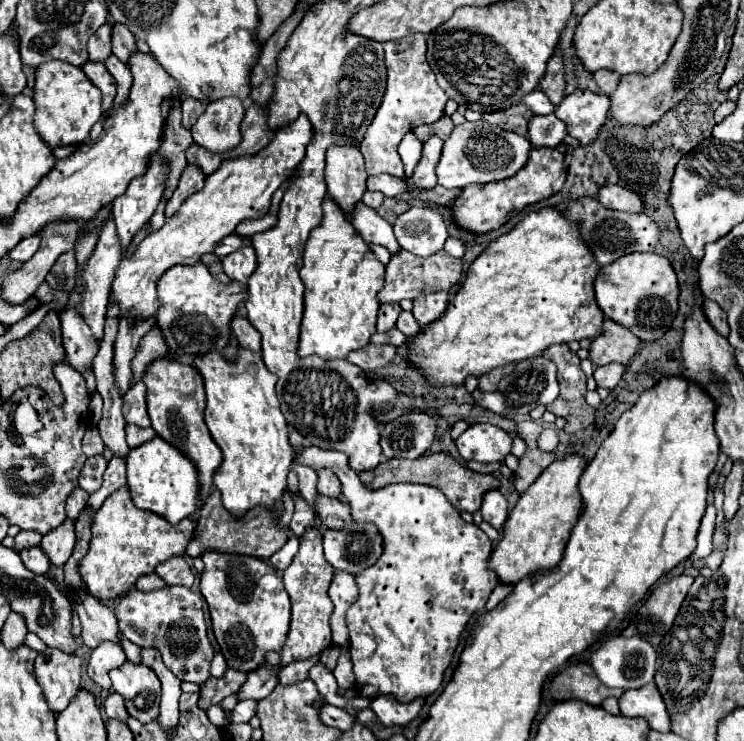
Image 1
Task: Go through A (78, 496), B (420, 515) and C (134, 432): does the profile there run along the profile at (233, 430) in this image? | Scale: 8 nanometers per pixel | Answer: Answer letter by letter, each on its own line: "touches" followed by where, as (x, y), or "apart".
A: apart
B: touches (291, 462)
C: apart

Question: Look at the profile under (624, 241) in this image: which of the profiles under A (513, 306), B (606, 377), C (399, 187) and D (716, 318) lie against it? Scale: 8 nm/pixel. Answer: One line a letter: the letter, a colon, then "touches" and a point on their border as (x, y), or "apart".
A: touches (581, 235)
B: apart
C: apart
D: apart

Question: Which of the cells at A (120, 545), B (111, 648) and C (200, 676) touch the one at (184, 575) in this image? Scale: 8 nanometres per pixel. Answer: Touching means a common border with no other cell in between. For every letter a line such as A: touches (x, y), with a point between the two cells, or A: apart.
A: touches (166, 560)
B: apart
C: touches (180, 585)

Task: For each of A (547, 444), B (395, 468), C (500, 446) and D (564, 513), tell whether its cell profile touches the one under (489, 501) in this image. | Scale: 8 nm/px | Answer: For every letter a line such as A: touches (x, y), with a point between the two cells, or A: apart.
A: apart
B: touches (483, 495)
C: apart
D: touches (504, 522)

